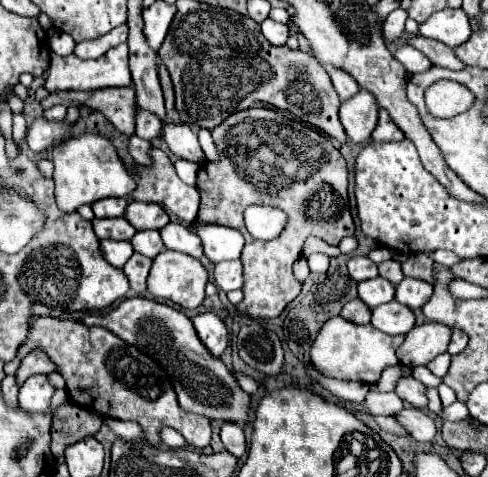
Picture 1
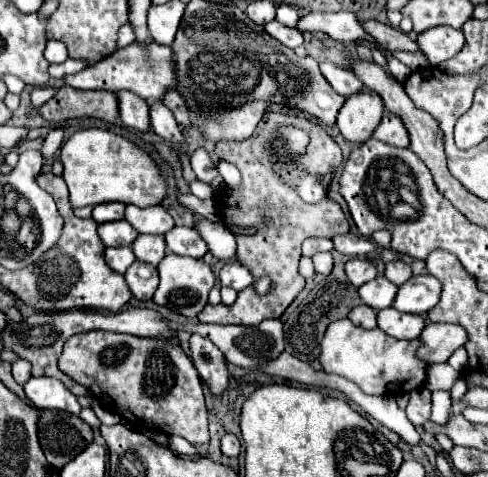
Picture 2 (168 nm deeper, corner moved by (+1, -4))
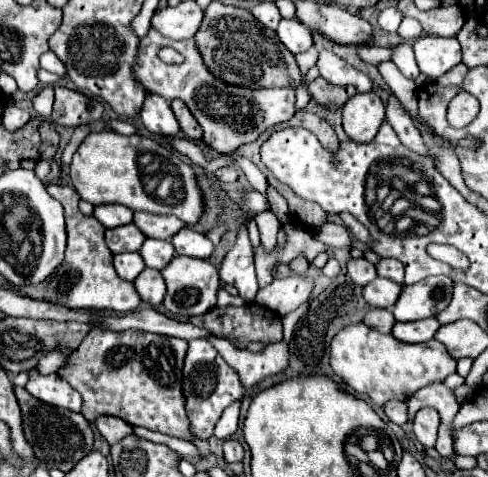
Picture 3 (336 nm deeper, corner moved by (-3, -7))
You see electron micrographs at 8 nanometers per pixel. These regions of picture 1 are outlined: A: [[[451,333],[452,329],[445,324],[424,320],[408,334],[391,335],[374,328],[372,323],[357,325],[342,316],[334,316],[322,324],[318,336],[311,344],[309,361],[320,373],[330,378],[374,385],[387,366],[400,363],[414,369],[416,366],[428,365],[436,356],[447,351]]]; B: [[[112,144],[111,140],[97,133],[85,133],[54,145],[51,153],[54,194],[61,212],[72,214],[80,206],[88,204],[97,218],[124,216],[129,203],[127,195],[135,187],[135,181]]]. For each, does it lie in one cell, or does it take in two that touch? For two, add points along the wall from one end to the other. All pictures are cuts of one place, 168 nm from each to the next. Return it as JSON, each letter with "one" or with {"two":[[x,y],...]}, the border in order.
{"A":{"two":[[405,335],[394,350],[399,362]]},"B":{"two":[[126,198],[121,196],[102,197],[90,204]]}}

